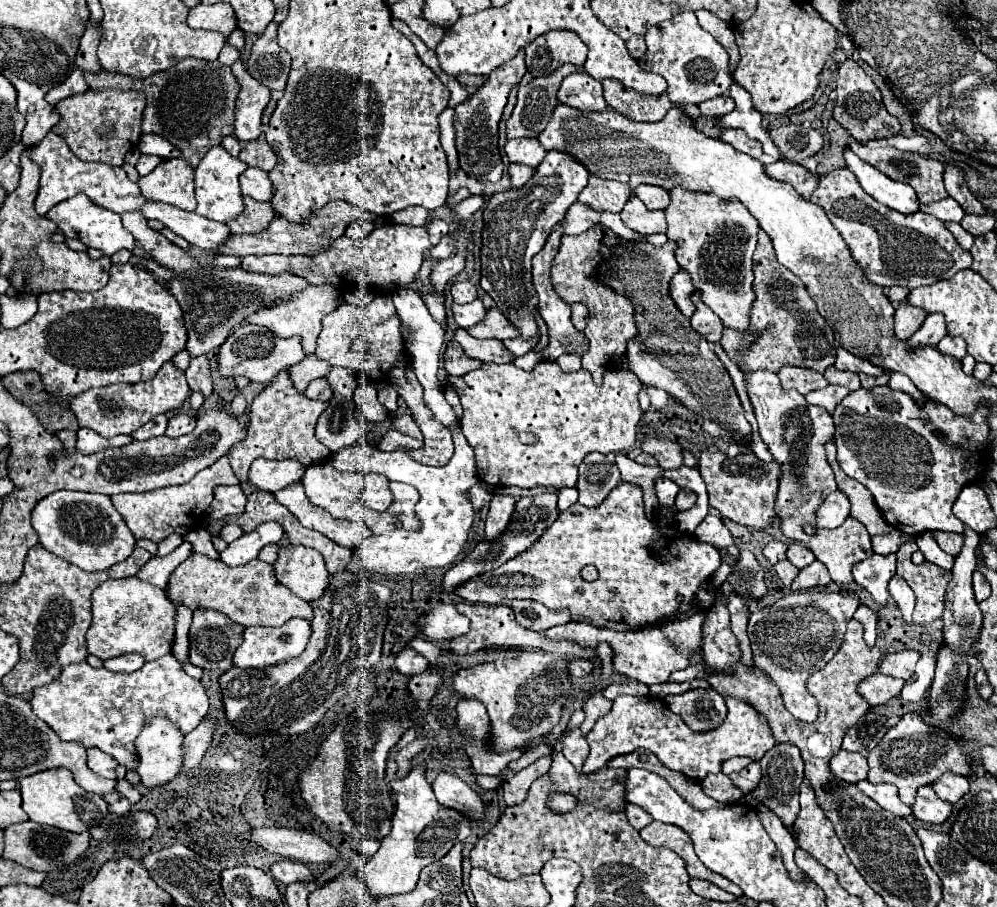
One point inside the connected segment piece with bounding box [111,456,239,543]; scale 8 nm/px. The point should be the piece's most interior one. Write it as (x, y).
(154, 515)

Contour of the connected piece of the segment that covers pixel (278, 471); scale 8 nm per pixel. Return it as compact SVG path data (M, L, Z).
M255 459L249 469L249 485L275 493L289 483L295 483L303 477L305 467L299 461L269 461L269 459Z

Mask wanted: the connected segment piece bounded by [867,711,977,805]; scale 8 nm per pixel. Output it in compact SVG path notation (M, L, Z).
M905 713L901 721L891 727L885 737L879 741L875 751L869 751L869 781L871 783L891 783L899 787L901 801L905 805L915 803L915 791L921 785L933 785L939 775L951 771L965 775L969 779L977 779L973 771L973 759L967 751L973 741L969 739L953 739L949 731L933 727L923 721L921 713Z

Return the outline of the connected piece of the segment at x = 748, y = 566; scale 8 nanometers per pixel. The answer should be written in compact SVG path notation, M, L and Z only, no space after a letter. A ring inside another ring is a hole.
M741 551L737 565L729 575L729 583L731 589L737 591L741 597L759 599L767 593L767 587L763 583L763 569L759 567L751 551Z

